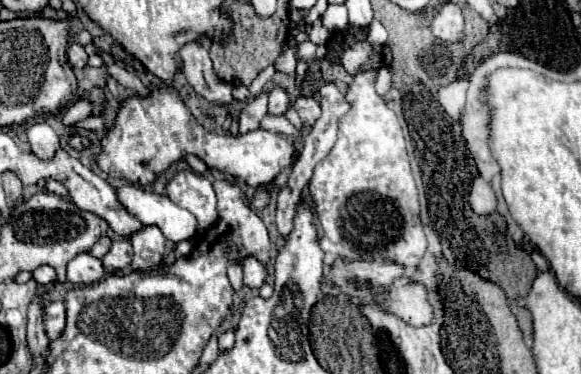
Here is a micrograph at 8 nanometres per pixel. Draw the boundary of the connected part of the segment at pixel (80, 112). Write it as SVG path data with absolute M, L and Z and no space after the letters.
M80 99L70 107L62 120L64 126L71 126L72 122L79 122L91 115L93 104L85 99Z

